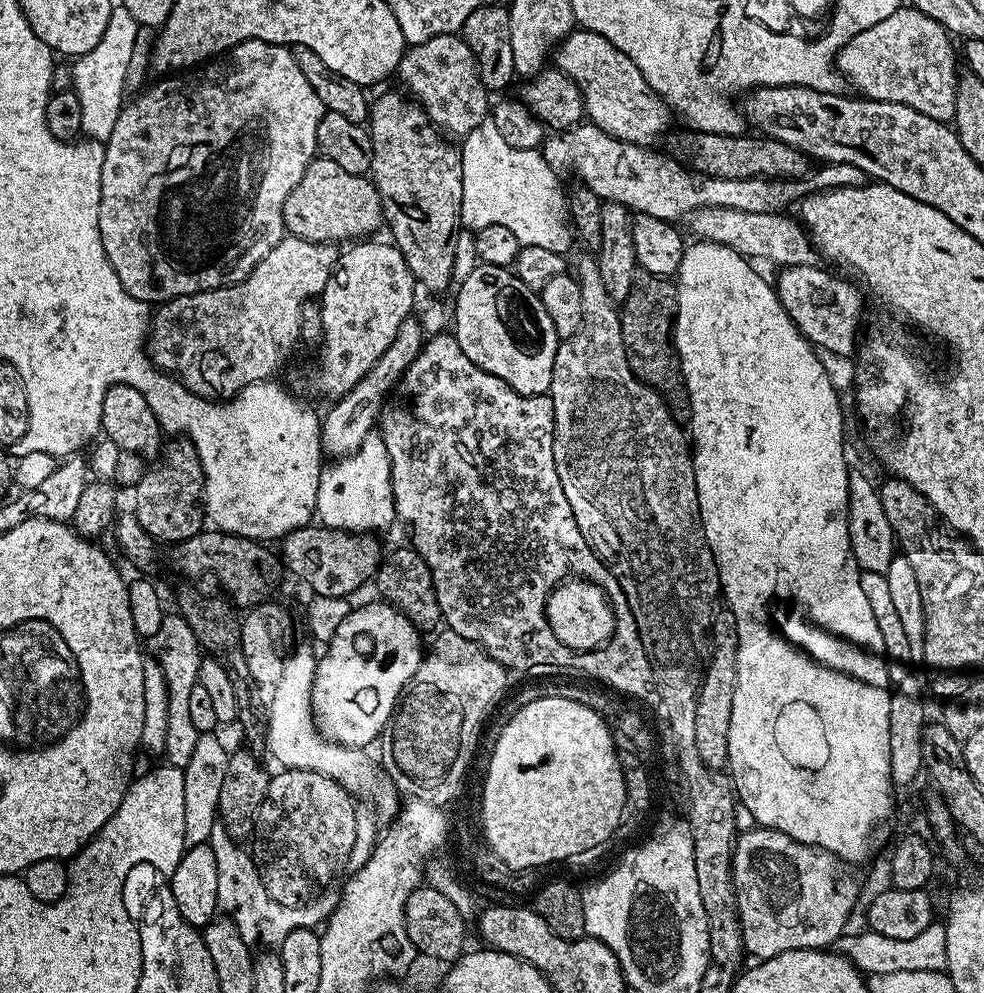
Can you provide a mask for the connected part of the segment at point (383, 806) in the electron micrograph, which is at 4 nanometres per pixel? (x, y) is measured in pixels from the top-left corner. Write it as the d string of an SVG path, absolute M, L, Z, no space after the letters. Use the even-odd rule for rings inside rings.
M293 647L285 655L282 678L278 678L278 682L271 689L272 705L269 706L268 712L266 708L266 749L268 748L269 754L280 763L279 767L281 769L293 768L294 770L310 770L318 774L326 774L337 780L344 789L352 794L361 792L362 795L368 796L372 792L372 804L376 807L377 812L375 812L375 815L381 821L383 821L382 819L385 822L391 821L396 813L400 811L402 803L402 798L397 792L394 782L383 767L376 766L376 769L372 769L372 760L367 756L369 753L365 749L347 748L320 734L320 729L316 727L316 721L312 719L312 687L316 677L318 656L317 653L312 653L308 648L295 648Z

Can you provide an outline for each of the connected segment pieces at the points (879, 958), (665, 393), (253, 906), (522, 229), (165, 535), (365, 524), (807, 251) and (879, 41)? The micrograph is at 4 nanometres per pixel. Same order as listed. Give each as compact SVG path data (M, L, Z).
M934 922L917 937L908 939L888 938L871 930L858 934L845 932L832 945L837 955L846 957L857 969L868 976L882 973L898 973L902 970L926 970L927 972L945 971L948 967L946 958L946 934L944 924Z
M643 270L633 274L630 292L619 305L622 342L625 344L626 362L632 373L643 384L653 388L665 398L681 395L682 373L680 357L676 355L674 325L676 323L676 285L669 277Z
M216 840L214 862L218 862L219 911L227 919L232 920L234 926L238 926L238 934L242 934L242 938L250 946L256 946L259 940L264 946L279 946L286 938L286 934L290 934L290 930L315 929L321 923L322 912L320 916L320 908L316 902L309 902L299 908L282 906L282 902L274 902L274 898L270 898L270 894L266 894L262 886L249 849L237 841Z
M490 116L462 138L460 149L463 154L460 224L463 227L475 230L486 226L507 226L522 246L529 244L555 252L569 251L568 247L574 244L574 233L567 215L567 197L562 192L559 175L550 168L539 149L518 150L517 147L510 146L499 134L498 126L494 125Z
M186 438L169 439L163 445L162 455L145 471L142 482L136 484L134 495L134 514L142 530L146 530L153 541L165 540L171 546L179 546L194 538L206 524L204 471L198 450L194 450L194 446Z
M379 431L368 432L356 452L337 459L329 468L327 465L321 471L315 519L323 527L357 534L380 534L383 528L397 523L390 462L384 444L380 441Z
M724 207L700 208L691 215L691 230L697 239L734 249L745 259L769 260L777 266L806 266L816 264L818 253L812 247L808 233L799 219L791 220L788 214L754 213Z
M901 6L890 18L882 18L874 26L856 34L836 55L839 74L861 97L882 102L898 102L910 106L935 120L951 121L956 114L956 82L958 52L952 49L953 37L934 18L926 18L917 8Z

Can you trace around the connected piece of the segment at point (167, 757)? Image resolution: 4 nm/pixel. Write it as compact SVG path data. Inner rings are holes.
M179 614L165 615L164 621L150 640L151 655L162 666L168 683L168 729L166 730L166 746L162 753L163 759L175 768L185 768L193 757L195 743L201 733L194 728L189 715L189 699L194 686L200 679L200 662L202 649L194 638L194 630Z

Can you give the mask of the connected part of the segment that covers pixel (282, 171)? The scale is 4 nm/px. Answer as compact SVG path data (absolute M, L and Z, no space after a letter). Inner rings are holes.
M247 40L229 48L219 58L205 63L196 74L193 80L193 73L188 70L165 75L137 100L129 99L120 109L118 123L104 144L102 194L98 206L98 230L102 234L102 246L106 250L106 258L110 258L110 266L114 266L114 274L118 274L118 282L126 286L129 297L149 306L159 306L166 300L186 294L225 288L247 278L254 266L258 266L258 262L262 262L262 258L266 258L266 254L270 254L270 250L274 250L274 246L278 246L278 242L284 239L286 198L290 198L290 190L298 186L302 174L306 174L306 166L310 166L310 162L318 155L318 122L322 122L326 109L322 98L314 94L314 86L306 82L306 74L302 74L296 53L291 47L271 44L265 40Z

